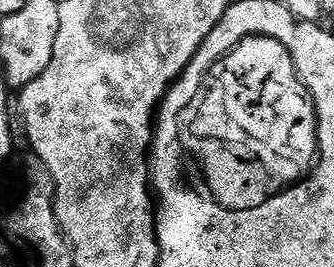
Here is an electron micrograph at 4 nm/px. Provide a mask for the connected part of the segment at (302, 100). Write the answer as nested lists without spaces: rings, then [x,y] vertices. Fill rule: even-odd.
[[[250,35],[245,43],[238,48],[234,55],[229,54],[230,61],[238,61],[238,81],[240,81],[240,97],[234,101],[236,107],[232,107],[226,121],[220,121],[224,125],[214,127],[212,119],[204,119],[202,135],[218,135],[226,141],[232,141],[232,149],[228,157],[222,157],[222,163],[218,163],[220,170],[211,176],[214,191],[224,203],[230,207],[250,207],[265,199],[265,193],[271,188],[278,187],[281,183],[296,181],[311,170],[316,162],[318,150],[318,111],[314,108],[314,98],[300,81],[300,77],[294,68],[294,62],[288,49],[272,37],[263,35]]]

